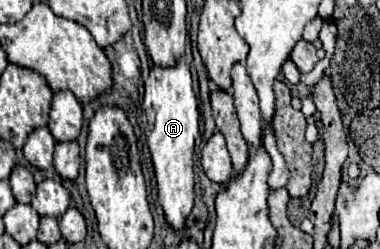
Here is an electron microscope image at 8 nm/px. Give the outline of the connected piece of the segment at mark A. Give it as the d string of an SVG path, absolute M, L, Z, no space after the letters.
M184 58L174 68L152 66L144 81L145 92L142 108L146 114L146 142L153 162L158 200L164 210L166 222L172 230L182 230L194 206L194 140L198 136L198 100L192 88L190 68Z

